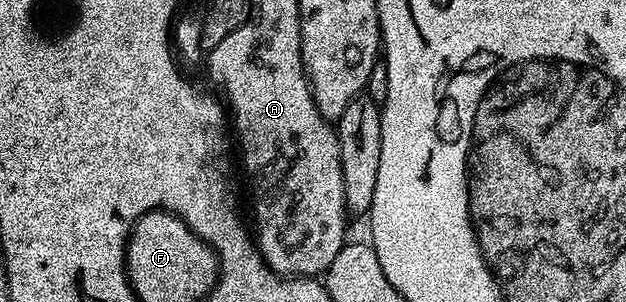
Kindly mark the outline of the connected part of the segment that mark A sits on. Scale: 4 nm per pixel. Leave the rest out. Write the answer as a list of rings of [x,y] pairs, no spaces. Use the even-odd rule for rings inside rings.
[[[302,51],[296,53],[296,81],[224,81],[221,88],[226,98],[227,108],[234,118],[234,137],[240,140],[240,157],[244,160],[244,169],[249,173],[248,181],[252,184],[252,209],[256,212],[256,229],[254,225],[254,240],[260,248],[264,262],[280,274],[281,277],[315,277],[328,272],[330,263],[342,251],[346,243],[344,232],[348,229],[348,217],[350,210],[346,203],[346,191],[344,190],[344,179],[342,175],[342,159],[340,158],[340,140],[336,137],[333,122],[324,120],[322,114],[312,98],[312,89],[308,85],[308,76],[304,73],[302,63]]]

